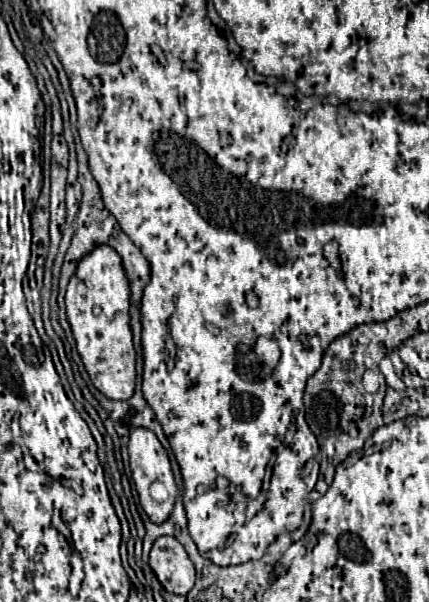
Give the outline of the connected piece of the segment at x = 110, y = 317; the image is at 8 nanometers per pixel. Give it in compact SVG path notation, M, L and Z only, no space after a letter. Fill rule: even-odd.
M96 246L94 250L90 250L90 254L86 254L86 258L80 258L76 264L76 272L68 282L64 300L66 300L68 324L76 338L78 354L84 362L84 368L94 388L112 400L132 398L134 380L136 380L136 350L132 346L132 330L130 330L130 280L126 278L120 254L112 246ZM96 306L100 308L98 314L94 314Z

